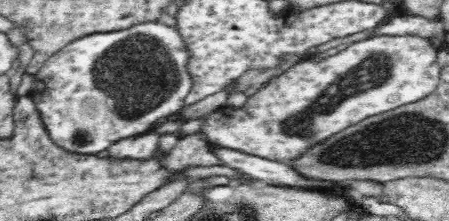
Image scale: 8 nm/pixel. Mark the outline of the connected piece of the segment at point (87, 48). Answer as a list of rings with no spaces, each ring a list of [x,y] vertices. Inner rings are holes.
[[[152,22],[149,24],[140,24],[125,30],[118,30],[106,33],[97,33],[86,35],[86,37],[74,40],[72,43],[65,45],[61,50],[58,50],[54,55],[47,59],[46,63],[40,68],[38,73],[34,74],[33,87],[28,97],[32,98],[37,104],[39,115],[44,122],[45,129],[49,131],[50,137],[54,140],[57,146],[67,149],[67,151],[83,154],[95,155],[110,148],[114,143],[121,139],[136,137],[137,135],[146,134],[154,130],[156,121],[174,115],[176,111],[185,106],[185,99],[188,97],[193,86],[192,74],[189,70],[191,53],[183,42],[181,32],[176,27],[170,27],[160,22]],[[96,113],[104,113],[104,117],[120,117],[118,121],[110,119],[110,121],[94,121]]]

